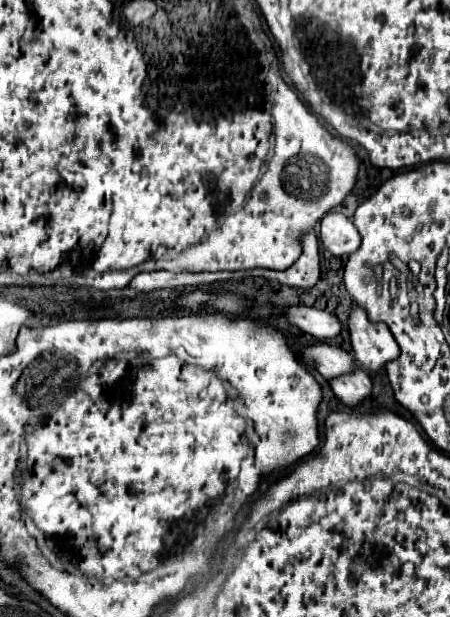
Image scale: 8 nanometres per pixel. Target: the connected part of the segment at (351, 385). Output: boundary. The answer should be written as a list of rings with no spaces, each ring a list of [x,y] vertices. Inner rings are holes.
[[[360,367],[354,369],[352,373],[344,373],[344,377],[334,377],[330,381],[330,387],[334,391],[334,395],[338,399],[342,399],[342,403],[346,403],[348,407],[354,407],[356,403],[360,403],[364,397],[370,395],[372,391],[372,381],[368,377],[368,373],[364,373]]]

